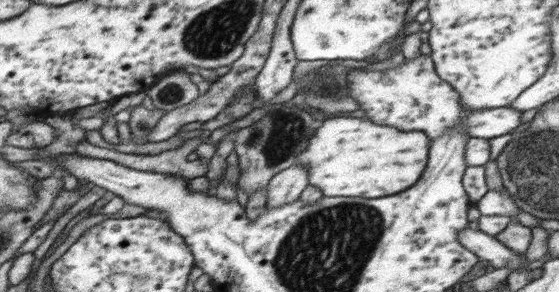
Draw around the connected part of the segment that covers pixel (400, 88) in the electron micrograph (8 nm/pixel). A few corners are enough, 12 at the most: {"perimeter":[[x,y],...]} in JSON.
{"perimeter":[[431,55],[392,70],[354,70],[346,91],[368,119],[436,140],[458,127],[496,138],[514,107],[466,110]]}

